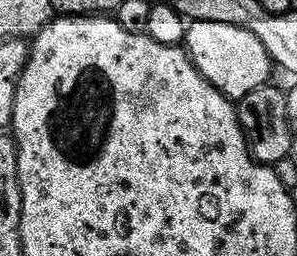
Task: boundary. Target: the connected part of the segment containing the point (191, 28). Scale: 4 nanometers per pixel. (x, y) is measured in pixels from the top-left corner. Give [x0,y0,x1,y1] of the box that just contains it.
[183,20,275,101]

